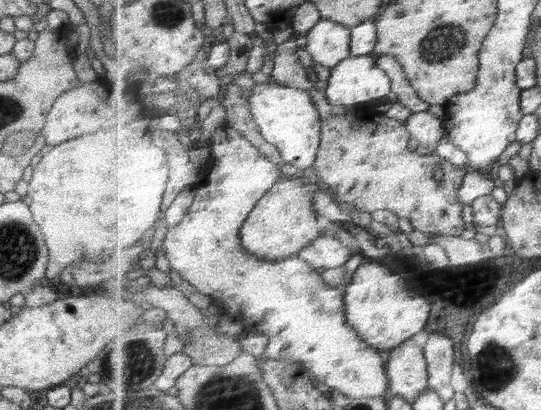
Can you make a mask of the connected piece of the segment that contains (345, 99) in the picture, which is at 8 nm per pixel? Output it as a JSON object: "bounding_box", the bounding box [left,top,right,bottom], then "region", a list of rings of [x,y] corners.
{"bounding_box":[327,54,393,109],"region":[[[374,54],[360,55],[345,59],[337,67],[331,69],[329,77],[330,84],[327,88],[327,97],[331,103],[336,106],[347,106],[349,109],[361,108],[377,99],[387,98],[387,95],[393,90],[391,76],[379,67],[378,57]]]}

